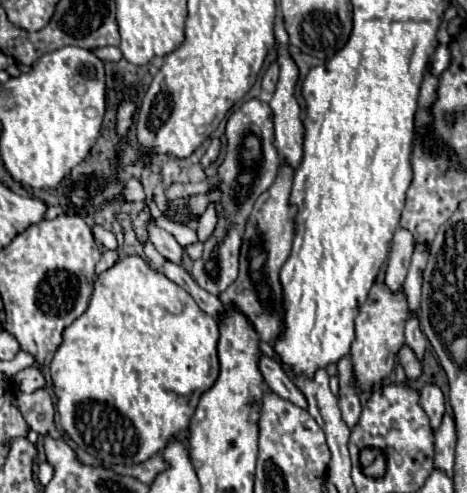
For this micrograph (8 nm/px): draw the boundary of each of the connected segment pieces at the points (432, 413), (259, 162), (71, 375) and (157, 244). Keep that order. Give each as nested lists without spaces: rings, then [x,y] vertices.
[[[426,384],[424,390],[420,392],[420,406],[430,420],[430,428],[436,432],[440,428],[442,416],[444,416],[444,396],[442,396],[440,388],[434,384]]]
[[[258,98],[248,100],[242,108],[238,108],[228,124],[226,124],[226,136],[228,136],[228,148],[224,164],[218,168],[220,178],[220,190],[222,190],[222,206],[224,216],[218,220],[218,226],[204,242],[204,254],[200,260],[192,266],[192,278],[198,282],[200,288],[204,288],[210,294],[224,292],[238,276],[238,252],[240,252],[240,238],[244,232],[244,222],[248,220],[248,214],[252,212],[252,204],[256,198],[272,186],[278,174],[278,152],[272,144],[272,120],[270,120],[270,106],[262,104]]]
[[[128,256],[128,258],[118,260],[110,270],[102,272],[98,276],[98,280],[94,282],[94,292],[92,292],[88,310],[76,322],[72,322],[72,326],[68,326],[68,330],[64,330],[64,342],[62,342],[60,350],[56,350],[54,360],[50,364],[54,392],[58,396],[58,406],[56,408],[60,412],[60,429],[66,432],[78,446],[86,448],[86,452],[100,458],[102,464],[136,466],[136,464],[146,462],[148,458],[152,458],[154,454],[164,450],[170,440],[174,440],[176,436],[180,436],[182,432],[188,430],[190,418],[192,418],[192,414],[194,414],[194,410],[198,406],[200,396],[206,390],[210,390],[212,384],[216,382],[216,378],[220,374],[220,362],[218,362],[218,354],[216,354],[218,338],[220,338],[218,322],[208,318],[208,314],[204,314],[196,306],[194,298],[184,288],[180,288],[178,284],[168,280],[164,274],[154,272],[140,256]]]
[[[146,220],[146,232],[148,232],[148,240],[154,244],[154,248],[170,262],[180,264],[182,260],[182,246],[162,228],[158,228],[152,220]]]

